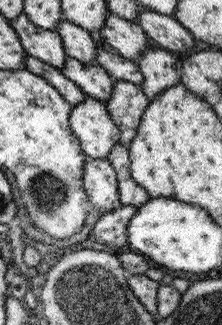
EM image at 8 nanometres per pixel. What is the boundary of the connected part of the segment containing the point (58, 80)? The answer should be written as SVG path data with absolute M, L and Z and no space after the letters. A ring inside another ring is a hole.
M24 54L25 69L45 79L70 105L80 103L86 94L72 81L66 79L61 71L38 61L35 57Z

